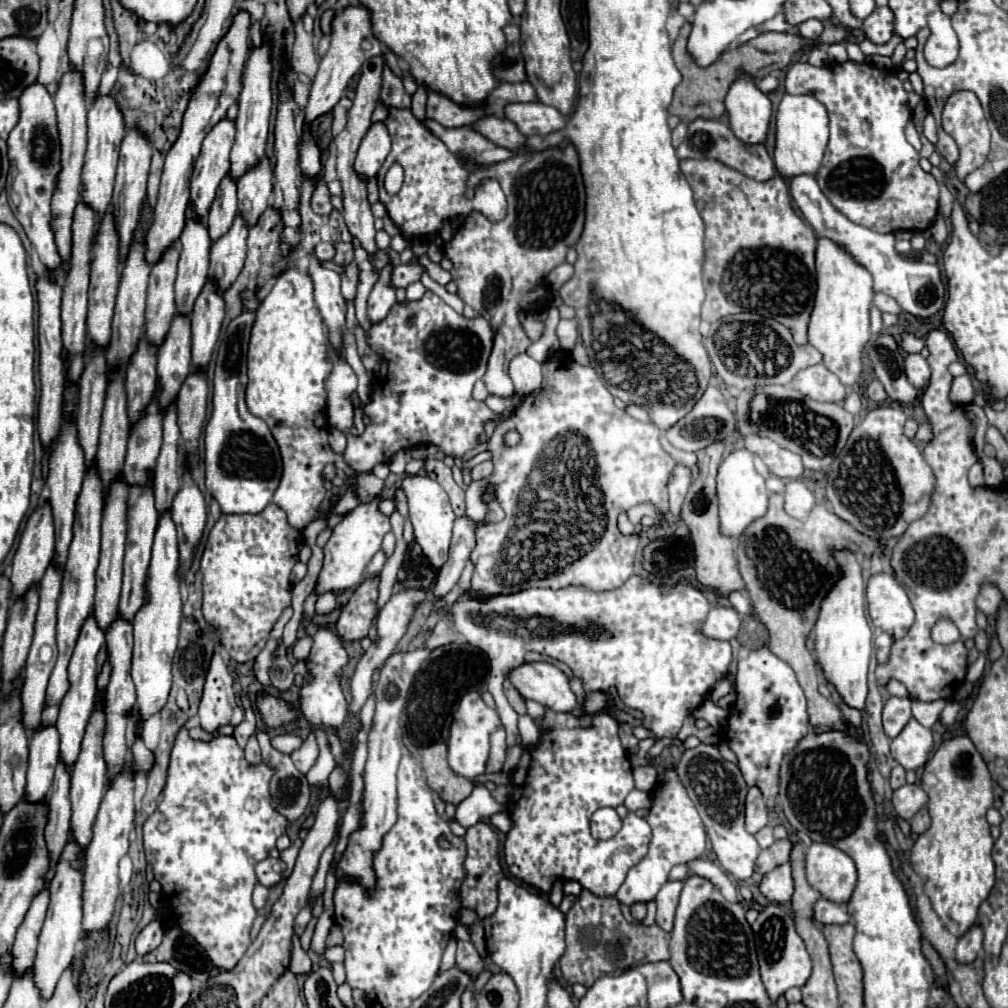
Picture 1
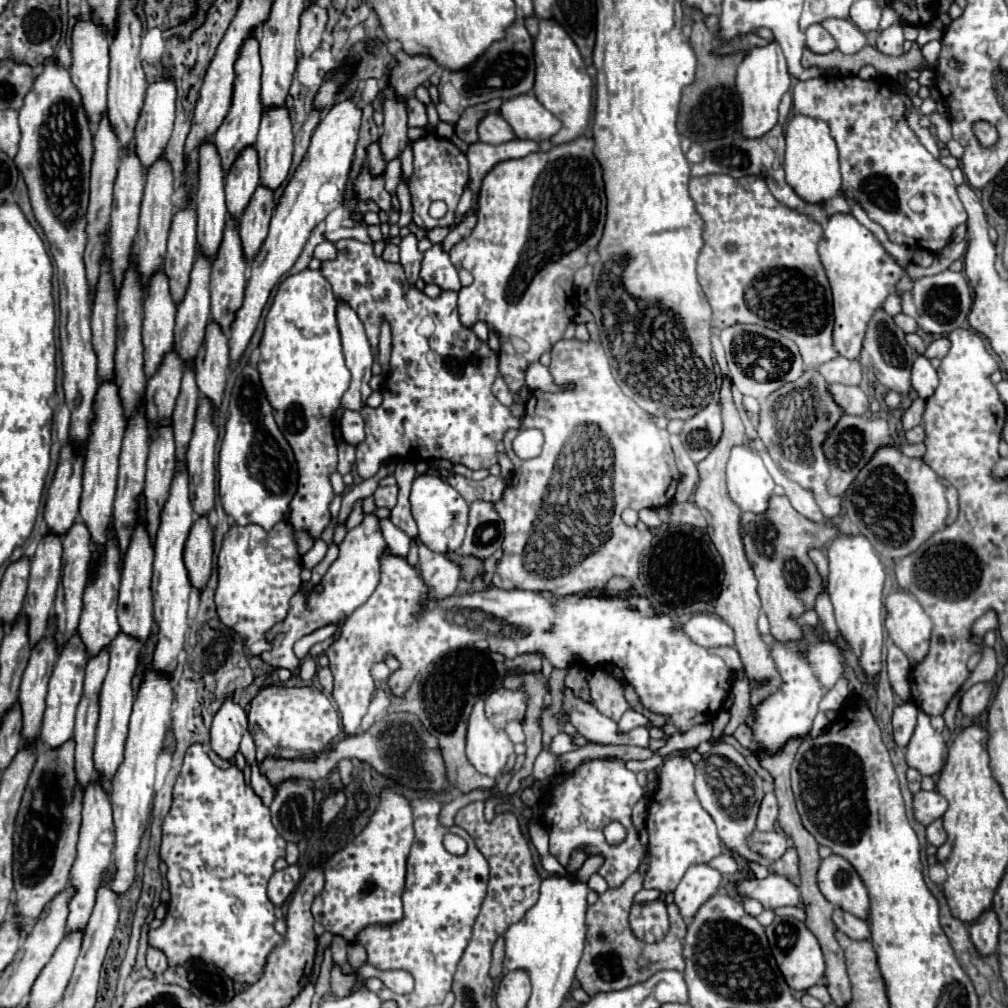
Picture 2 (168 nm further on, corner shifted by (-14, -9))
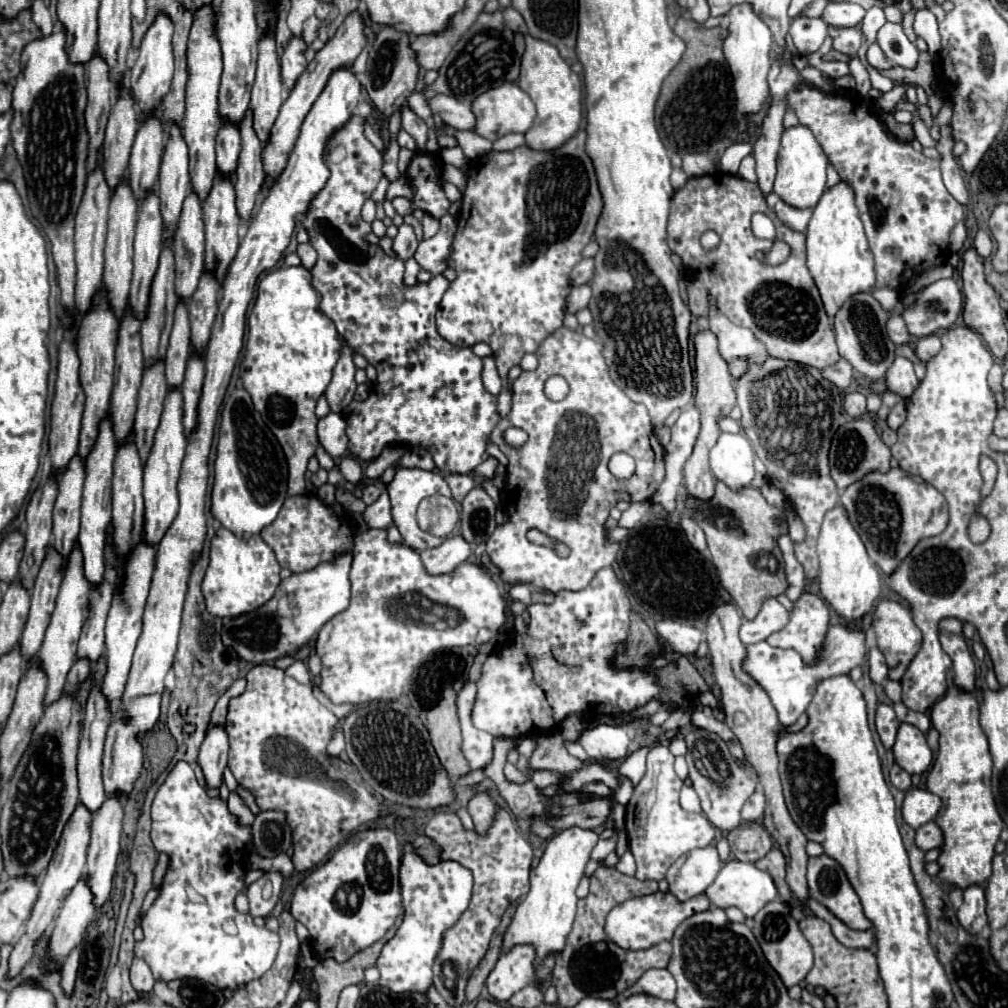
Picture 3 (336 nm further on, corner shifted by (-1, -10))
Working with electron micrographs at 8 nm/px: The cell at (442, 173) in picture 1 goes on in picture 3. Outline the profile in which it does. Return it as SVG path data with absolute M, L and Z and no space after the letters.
M415 155L407 175L411 177L415 189L413 207L423 209L425 213L441 219L449 211L451 203L447 203L447 197L439 185L439 175L441 175L439 161L435 161L433 155Z

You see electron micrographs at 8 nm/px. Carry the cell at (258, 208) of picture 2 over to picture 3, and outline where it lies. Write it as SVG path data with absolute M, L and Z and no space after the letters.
M251 109L243 117L241 125L241 153L239 153L239 167L235 169L235 191L237 191L237 211L241 217L249 217L257 199L257 193L265 181L259 137L251 127Z

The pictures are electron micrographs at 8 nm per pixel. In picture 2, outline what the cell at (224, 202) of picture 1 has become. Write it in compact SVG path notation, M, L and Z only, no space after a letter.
M250 146L238 156L238 160L234 162L234 166L230 168L230 172L226 176L228 214L236 214L236 218L240 218L244 214L254 190L258 188L258 184L260 184L258 158L256 158L256 150Z

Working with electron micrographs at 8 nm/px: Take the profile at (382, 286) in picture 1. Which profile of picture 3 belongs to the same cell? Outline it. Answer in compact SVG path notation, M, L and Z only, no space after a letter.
M403 223L403 225L399 227L397 237L393 239L393 249L397 251L399 259L403 259L403 261L405 261L405 259L413 257L413 253L415 253L415 249L417 249L417 245L419 245L419 241L417 241L417 237L415 237L413 227L411 227L411 225L407 225L407 223Z

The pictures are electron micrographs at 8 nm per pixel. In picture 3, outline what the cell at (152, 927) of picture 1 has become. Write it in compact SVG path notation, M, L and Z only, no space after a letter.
M133 959L133 965L131 965L131 985L133 985L133 989L139 995L151 995L153 983L155 983L155 979L153 979L147 963L143 959Z

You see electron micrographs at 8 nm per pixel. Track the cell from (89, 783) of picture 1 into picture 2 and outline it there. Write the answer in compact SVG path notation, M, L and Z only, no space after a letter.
M118 634L114 642L110 644L110 668L104 678L104 686L100 690L100 718L98 718L98 728L96 728L96 744L94 744L94 766L96 766L96 782L104 786L108 792L112 788L112 778L116 770L120 768L120 762L124 760L124 742L128 736L128 722L132 714L132 704L134 704L134 692L130 688L130 680L134 676L138 656L140 656L142 642L128 638L126 634Z

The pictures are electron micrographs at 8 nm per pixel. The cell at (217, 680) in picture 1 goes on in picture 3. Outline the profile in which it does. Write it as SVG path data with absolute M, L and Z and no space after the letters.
M209 727L205 741L199 751L197 763L203 769L207 787L221 787L223 783L223 771L227 767L227 751L229 751L229 739L223 727Z

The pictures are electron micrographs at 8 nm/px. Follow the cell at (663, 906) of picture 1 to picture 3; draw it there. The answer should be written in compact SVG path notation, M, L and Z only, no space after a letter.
M707 845L681 855L667 871L671 893L679 901L687 901L703 893L723 867L715 845Z

